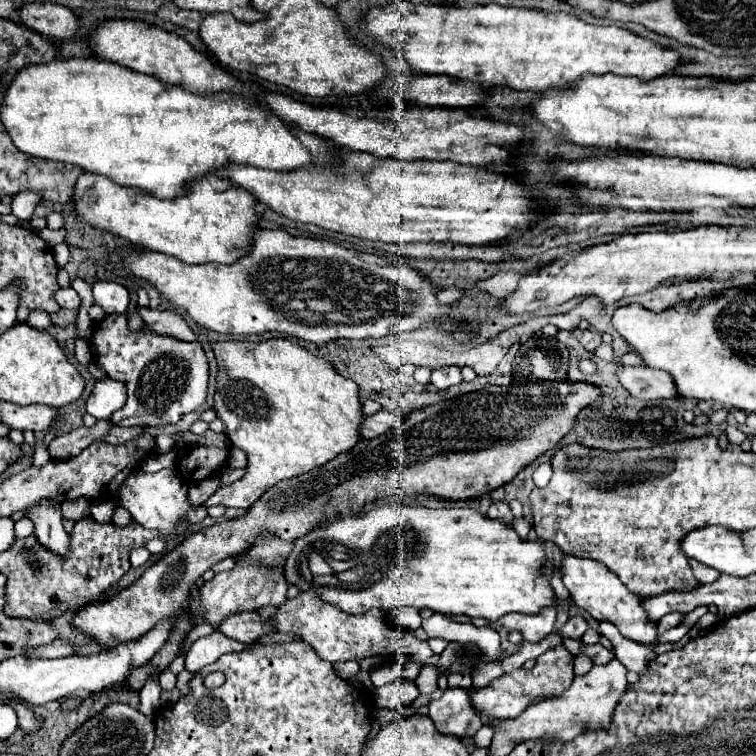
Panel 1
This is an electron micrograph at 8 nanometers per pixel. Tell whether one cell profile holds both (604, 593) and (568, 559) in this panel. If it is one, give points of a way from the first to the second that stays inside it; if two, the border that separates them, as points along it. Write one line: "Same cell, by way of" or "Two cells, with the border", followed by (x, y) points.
Same cell, by way of (584, 581)

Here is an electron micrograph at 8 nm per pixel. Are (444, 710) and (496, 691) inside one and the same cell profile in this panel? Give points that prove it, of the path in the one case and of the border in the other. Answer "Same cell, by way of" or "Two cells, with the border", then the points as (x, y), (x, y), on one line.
Two cells, with the border (473, 690), (471, 696), (473, 704), (475, 705), (477, 712), (482, 716), (482, 719), (485, 722)

